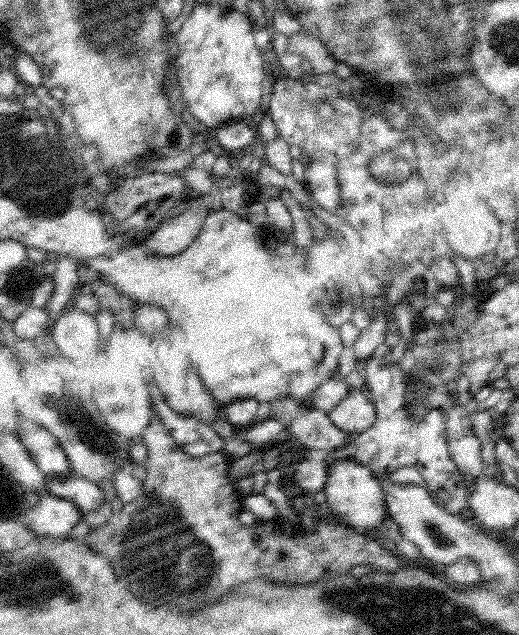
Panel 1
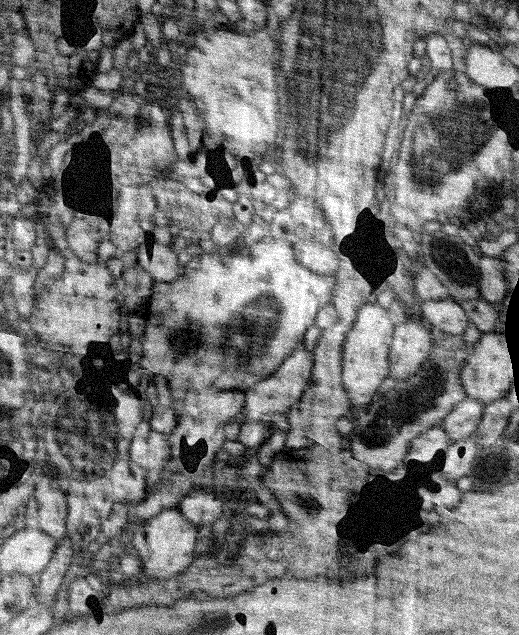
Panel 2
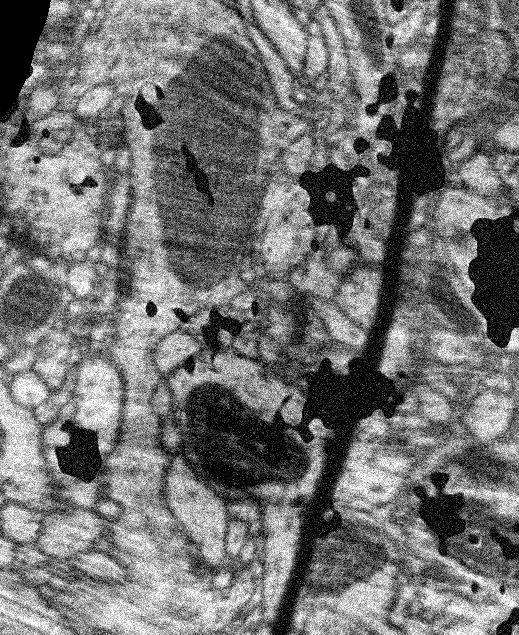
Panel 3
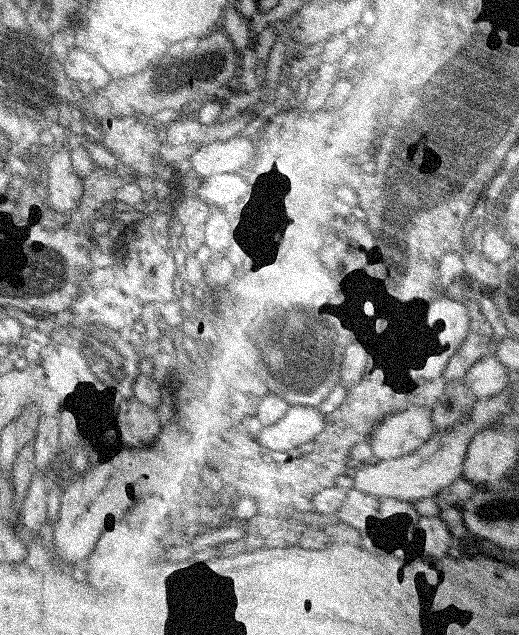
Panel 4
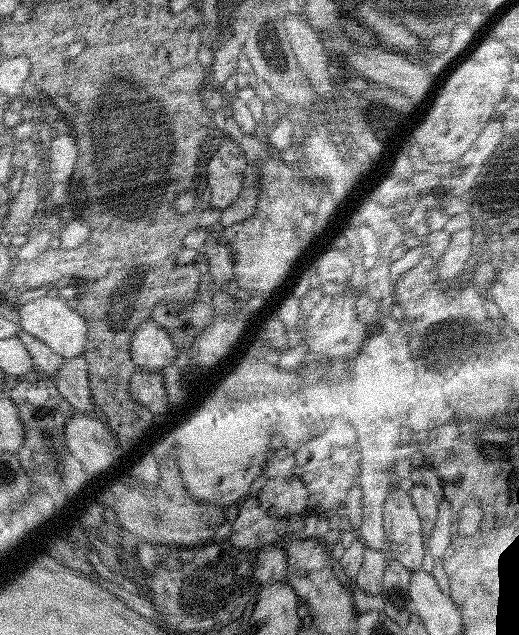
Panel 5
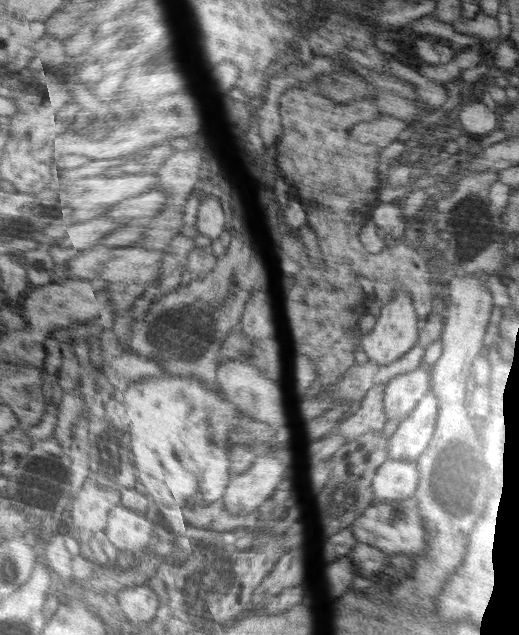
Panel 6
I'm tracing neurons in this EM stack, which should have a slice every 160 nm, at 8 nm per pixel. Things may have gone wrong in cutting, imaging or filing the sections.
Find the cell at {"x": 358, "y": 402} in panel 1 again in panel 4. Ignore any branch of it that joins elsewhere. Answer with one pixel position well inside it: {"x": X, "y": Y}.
{"x": 138, "y": 423}

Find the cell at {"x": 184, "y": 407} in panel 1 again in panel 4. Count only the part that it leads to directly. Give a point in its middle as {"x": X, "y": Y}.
{"x": 299, "y": 427}

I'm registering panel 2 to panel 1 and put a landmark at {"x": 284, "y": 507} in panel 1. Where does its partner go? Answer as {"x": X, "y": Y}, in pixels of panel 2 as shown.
{"x": 248, "y": 522}

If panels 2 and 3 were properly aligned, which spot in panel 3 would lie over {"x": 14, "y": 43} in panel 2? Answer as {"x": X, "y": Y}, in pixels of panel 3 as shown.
{"x": 444, "y": 216}

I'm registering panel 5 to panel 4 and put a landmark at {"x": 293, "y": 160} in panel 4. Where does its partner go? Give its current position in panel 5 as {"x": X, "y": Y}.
{"x": 271, "y": 209}

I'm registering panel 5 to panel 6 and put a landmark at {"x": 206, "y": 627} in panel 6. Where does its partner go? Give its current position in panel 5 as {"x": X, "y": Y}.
{"x": 210, "y": 619}

